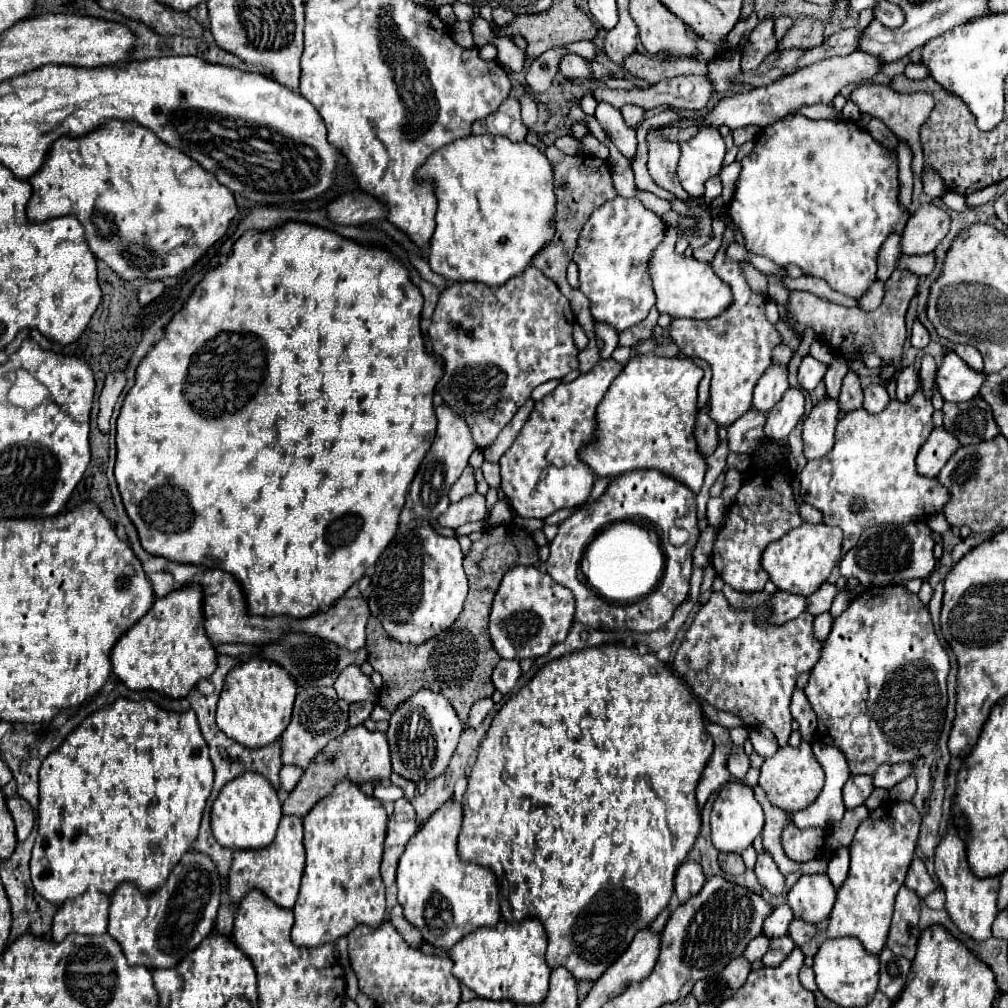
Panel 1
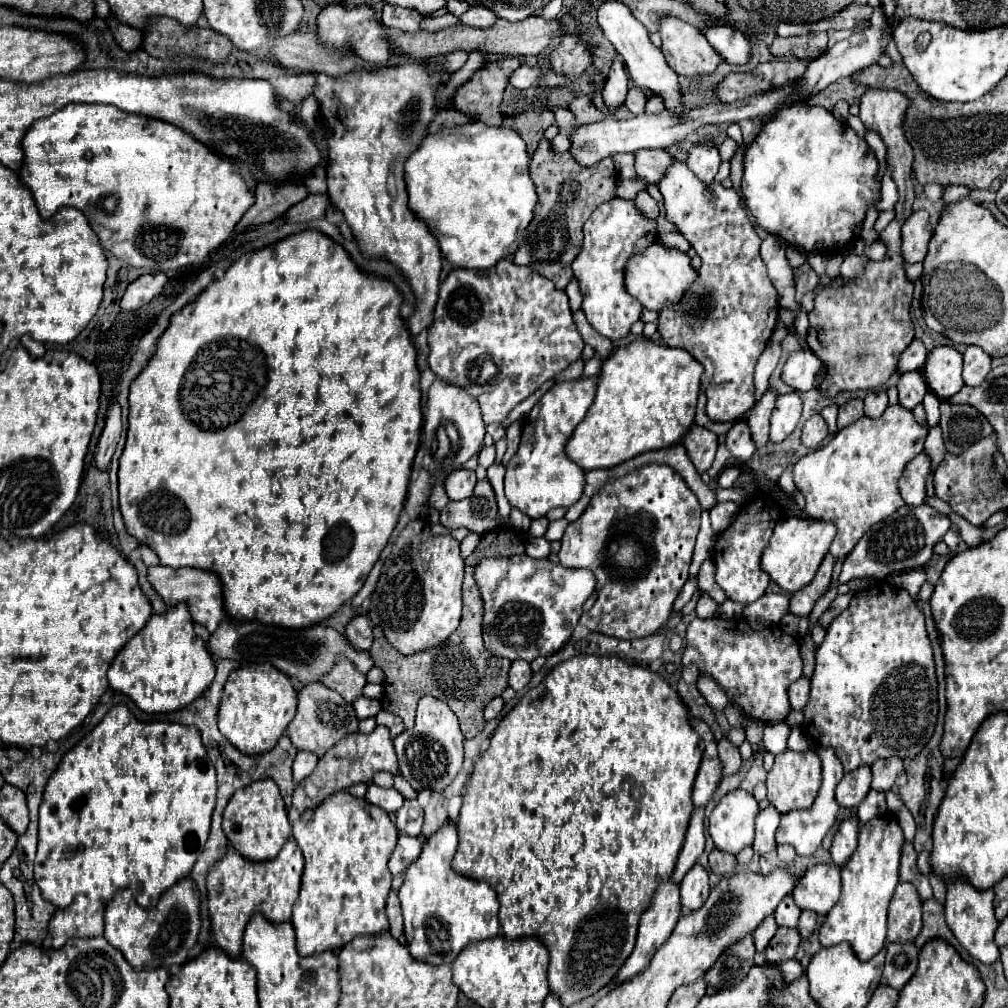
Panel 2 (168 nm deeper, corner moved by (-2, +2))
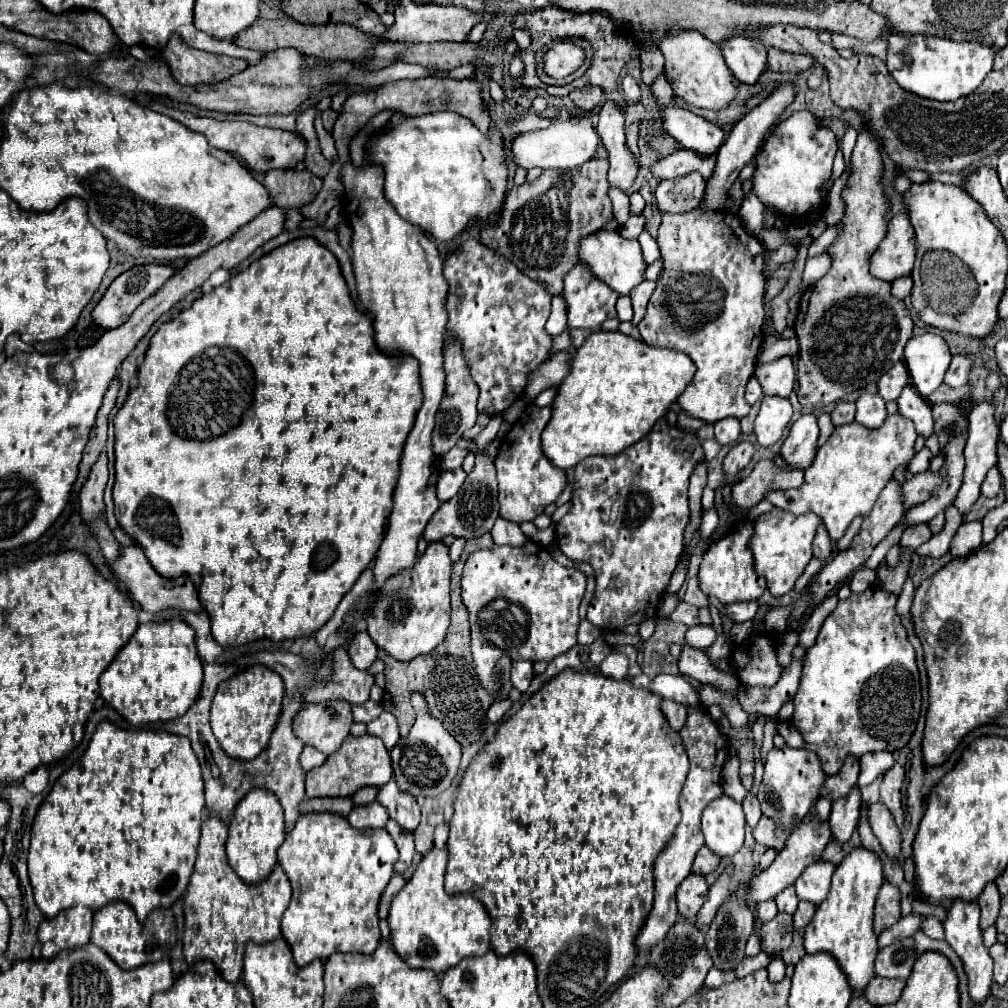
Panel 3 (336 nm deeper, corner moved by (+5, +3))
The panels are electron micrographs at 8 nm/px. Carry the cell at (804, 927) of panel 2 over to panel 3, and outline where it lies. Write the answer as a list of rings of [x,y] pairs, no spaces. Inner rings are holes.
[[[800,901],[798,909],[794,913],[794,929],[804,929],[810,923],[810,919],[814,917],[814,911],[816,911],[816,905],[812,905],[808,901]]]

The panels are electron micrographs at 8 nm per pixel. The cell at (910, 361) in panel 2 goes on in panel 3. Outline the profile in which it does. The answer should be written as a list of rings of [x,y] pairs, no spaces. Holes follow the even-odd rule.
[[[896,361],[896,365],[892,365],[878,381],[878,393],[884,397],[884,401],[896,401],[906,383],[908,371],[904,369],[904,361]]]

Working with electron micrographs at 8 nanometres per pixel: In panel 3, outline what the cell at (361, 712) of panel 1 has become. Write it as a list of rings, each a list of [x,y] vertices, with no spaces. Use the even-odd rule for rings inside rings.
[[[366,701],[364,705],[352,705],[352,715],[354,715],[354,721],[362,721],[362,723],[368,723],[372,719],[376,719],[378,715],[382,713],[382,707],[374,701]]]

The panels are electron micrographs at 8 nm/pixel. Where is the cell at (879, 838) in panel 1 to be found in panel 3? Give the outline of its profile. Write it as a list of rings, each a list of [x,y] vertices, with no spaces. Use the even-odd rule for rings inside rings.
[[[856,847],[852,849],[844,861],[836,867],[834,877],[832,877],[832,887],[828,897],[824,899],[824,903],[820,903],[816,907],[816,915],[812,917],[810,925],[806,927],[804,933],[804,947],[806,953],[818,953],[818,951],[828,951],[836,957],[836,961],[840,963],[842,971],[848,975],[848,981],[852,985],[854,991],[862,991],[868,981],[874,977],[874,959],[878,953],[876,947],[876,933],[872,929],[872,919],[874,919],[874,901],[878,897],[878,891],[884,883],[884,863],[882,857],[876,855],[874,851],[866,849],[866,847]]]

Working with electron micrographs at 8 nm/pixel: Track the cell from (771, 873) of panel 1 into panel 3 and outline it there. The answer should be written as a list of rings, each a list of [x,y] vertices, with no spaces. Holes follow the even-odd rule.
[[[748,793],[748,795],[746,795],[746,799],[742,801],[742,807],[744,807],[744,815],[746,815],[746,823],[748,823],[748,827],[750,827],[750,829],[754,829],[754,827],[758,825],[760,817],[762,817],[758,799],[756,799],[752,793]]]

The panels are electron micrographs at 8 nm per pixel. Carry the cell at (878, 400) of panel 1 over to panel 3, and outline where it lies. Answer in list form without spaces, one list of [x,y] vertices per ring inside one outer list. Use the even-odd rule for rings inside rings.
[[[862,393],[856,401],[856,421],[868,429],[880,427],[886,419],[884,399],[878,393]]]

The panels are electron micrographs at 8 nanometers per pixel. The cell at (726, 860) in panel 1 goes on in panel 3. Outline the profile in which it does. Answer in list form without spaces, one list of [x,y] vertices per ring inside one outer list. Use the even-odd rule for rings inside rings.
[[[702,847],[694,859],[694,867],[692,871],[694,873],[700,873],[700,875],[706,875],[706,873],[714,873],[720,865],[720,857],[714,855],[708,847]]]

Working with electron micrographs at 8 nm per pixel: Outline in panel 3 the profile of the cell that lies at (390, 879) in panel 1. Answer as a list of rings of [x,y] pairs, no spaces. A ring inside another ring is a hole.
[[[392,819],[386,823],[386,831],[392,835],[392,839],[396,841],[398,851],[400,851],[400,857],[398,857],[398,861],[394,865],[394,871],[396,873],[404,873],[412,865],[412,859],[414,859],[414,839],[412,839],[412,833],[400,829],[400,825],[396,825],[396,821],[392,821]]]

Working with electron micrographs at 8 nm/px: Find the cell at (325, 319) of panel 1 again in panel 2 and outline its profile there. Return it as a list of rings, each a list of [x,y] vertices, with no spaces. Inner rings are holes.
[[[305,230],[305,232],[293,234],[289,238],[283,238],[281,242],[271,244],[271,246],[267,246],[263,250],[243,254],[231,268],[227,268],[223,280],[215,280],[205,292],[199,294],[199,300],[195,304],[187,304],[183,310],[179,310],[171,318],[169,328],[159,338],[155,356],[149,360],[149,364],[143,368],[143,372],[131,384],[131,392],[129,392],[129,432],[127,432],[125,450],[123,450],[121,460],[119,460],[119,504],[121,504],[121,514],[123,514],[123,520],[125,520],[125,528],[133,538],[139,540],[139,544],[145,544],[151,550],[155,550],[163,566],[169,566],[169,568],[175,568],[175,570],[183,568],[183,566],[191,566],[191,568],[207,570],[207,572],[213,572],[215,576],[219,576],[219,580],[223,584],[225,612],[229,614],[231,620],[237,620],[237,622],[257,620],[257,622],[261,622],[265,626],[281,626],[281,628],[309,628],[313,624],[319,624],[325,618],[333,616],[347,600],[351,600],[361,590],[361,586],[365,584],[373,564],[377,562],[379,554],[387,546],[387,542],[391,538],[391,532],[395,530],[399,514],[403,510],[403,500],[405,500],[407,486],[409,486],[411,464],[413,464],[415,452],[419,448],[419,434],[421,434],[421,424],[423,424],[421,388],[419,388],[421,374],[419,374],[419,368],[417,368],[417,350],[415,350],[415,346],[411,342],[411,334],[409,334],[409,330],[407,330],[407,326],[405,326],[405,322],[401,318],[401,304],[403,304],[403,298],[389,280],[363,274],[355,266],[355,262],[349,258],[349,254],[337,242],[333,242],[329,236],[325,236],[325,234],[317,232],[317,230]]]

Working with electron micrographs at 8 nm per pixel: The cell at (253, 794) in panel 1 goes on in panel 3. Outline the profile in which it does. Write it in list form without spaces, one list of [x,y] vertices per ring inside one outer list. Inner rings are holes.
[[[252,789],[252,793],[248,793],[248,797],[236,805],[236,813],[228,823],[226,853],[230,867],[244,877],[246,883],[258,883],[266,879],[278,861],[276,849],[284,841],[284,835],[284,815],[276,795],[268,793],[268,789]]]

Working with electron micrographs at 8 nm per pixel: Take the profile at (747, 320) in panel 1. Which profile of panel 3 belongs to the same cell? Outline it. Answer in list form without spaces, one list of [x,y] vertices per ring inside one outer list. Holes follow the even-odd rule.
[[[694,209],[690,213],[662,213],[662,223],[658,229],[658,245],[660,245],[660,255],[664,259],[664,271],[658,277],[658,287],[650,297],[648,309],[644,319],[638,323],[638,331],[642,341],[646,341],[652,347],[668,347],[668,349],[678,349],[682,353],[686,353],[694,363],[696,363],[696,377],[690,381],[690,385],[684,389],[684,393],[678,397],[678,405],[696,419],[702,419],[706,423],[716,423],[722,421],[726,417],[736,417],[742,419],[744,415],[748,415],[750,405],[744,401],[744,389],[748,379],[754,375],[756,369],[756,353],[758,347],[764,339],[762,335],[762,325],[764,325],[764,285],[766,285],[766,277],[764,277],[764,257],[766,251],[762,247],[762,243],[744,227],[742,219],[730,211],[720,211],[720,213],[706,213],[706,209]]]

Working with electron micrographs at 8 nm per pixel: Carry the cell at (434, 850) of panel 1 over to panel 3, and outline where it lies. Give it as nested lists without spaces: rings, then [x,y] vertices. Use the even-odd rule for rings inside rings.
[[[432,847],[428,853],[424,853],[416,865],[414,875],[408,879],[404,889],[400,889],[394,895],[392,905],[390,905],[388,923],[392,929],[392,947],[412,969],[432,969],[434,973],[440,973],[440,971],[446,971],[446,969],[458,965],[464,957],[484,955],[490,949],[490,917],[488,917],[484,905],[480,905],[480,901],[476,901],[476,897],[464,897],[464,893],[460,897],[456,897],[456,895],[450,895],[444,891],[446,859],[448,859],[446,849]]]

